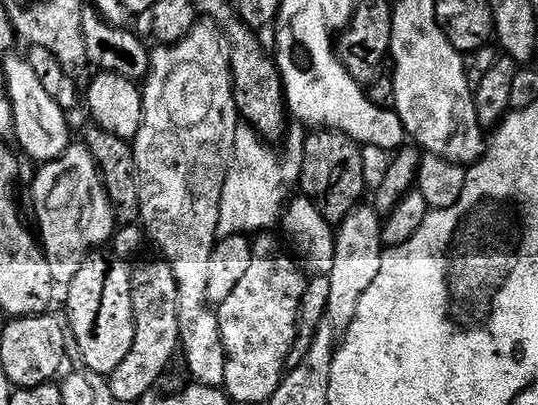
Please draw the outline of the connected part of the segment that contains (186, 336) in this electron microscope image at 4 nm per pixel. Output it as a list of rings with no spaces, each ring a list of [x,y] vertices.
[[[198,24],[189,31],[187,36],[183,36],[178,42],[172,44],[161,44],[156,47],[149,55],[149,73],[145,75],[143,79],[143,89],[141,91],[141,99],[143,100],[143,120],[141,121],[141,127],[137,133],[137,137],[132,139],[131,145],[133,147],[133,155],[135,156],[135,168],[137,169],[137,187],[139,188],[139,208],[141,209],[141,217],[139,219],[140,225],[143,227],[144,233],[162,250],[164,257],[167,259],[169,266],[175,272],[175,280],[177,281],[177,287],[179,288],[179,328],[181,329],[181,344],[179,347],[180,353],[185,354],[185,364],[189,368],[189,374],[194,383],[199,386],[216,386],[218,388],[224,387],[225,377],[227,376],[227,356],[225,355],[225,349],[223,348],[223,336],[219,332],[219,320],[217,319],[214,307],[211,305],[209,297],[207,296],[207,275],[209,273],[209,266],[211,265],[211,252],[217,247],[219,237],[217,235],[217,225],[219,224],[219,212],[220,212],[220,197],[223,196],[224,181],[227,180],[229,162],[232,160],[233,149],[235,148],[235,134],[239,125],[239,115],[237,113],[237,105],[235,104],[235,98],[233,96],[233,77],[229,74],[229,56],[226,47],[223,45],[223,38],[220,33],[212,25],[209,24]]]

